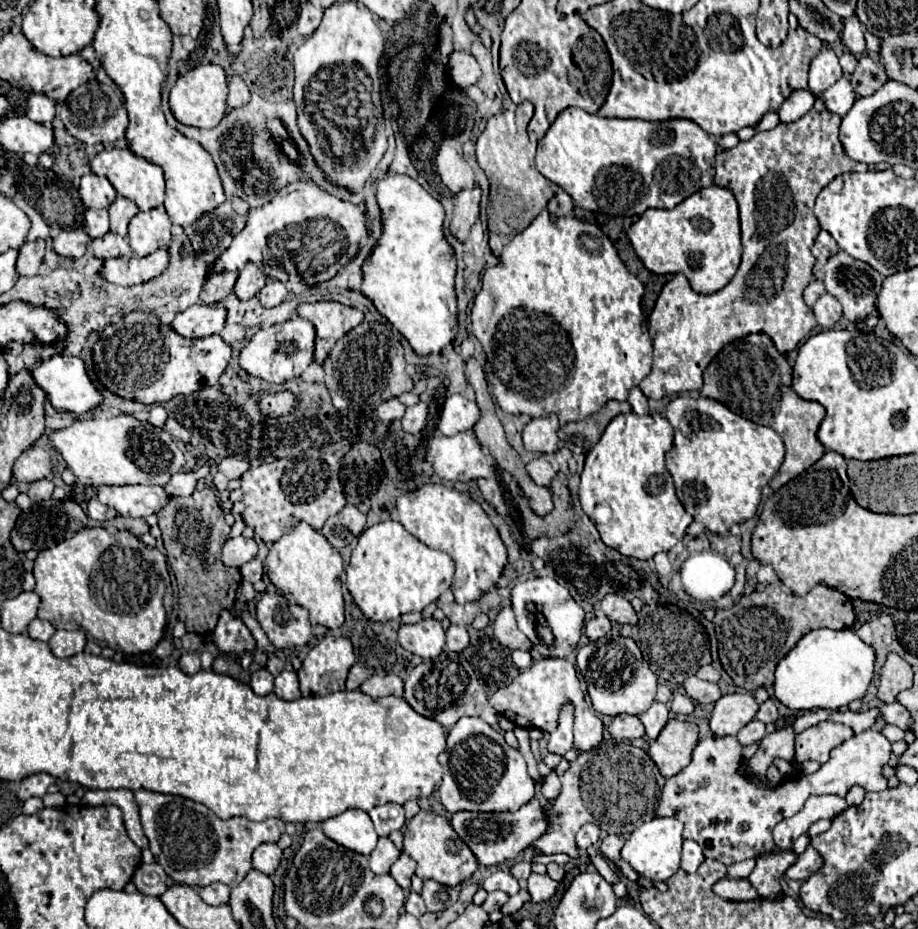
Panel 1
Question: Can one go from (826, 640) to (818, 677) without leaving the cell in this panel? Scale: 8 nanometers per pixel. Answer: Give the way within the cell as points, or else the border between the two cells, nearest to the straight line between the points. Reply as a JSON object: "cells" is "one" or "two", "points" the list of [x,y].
{"cells":"one","points":[[821,659]]}

